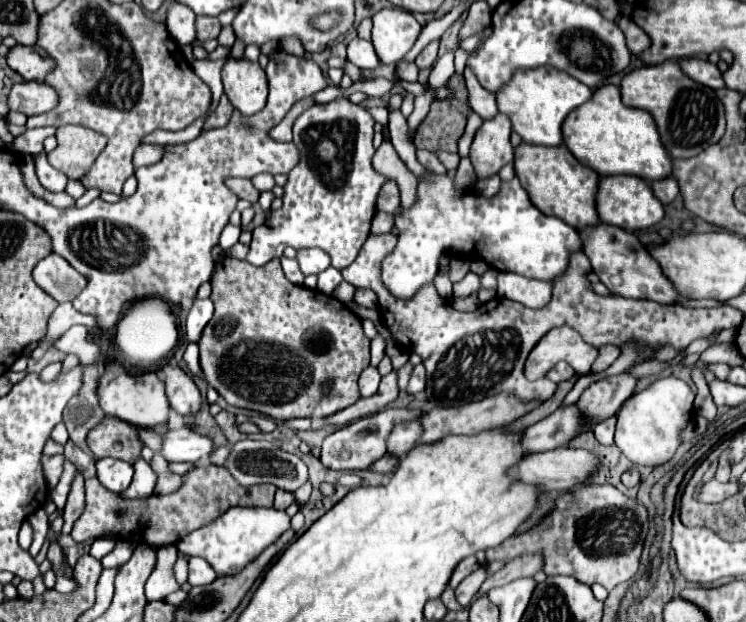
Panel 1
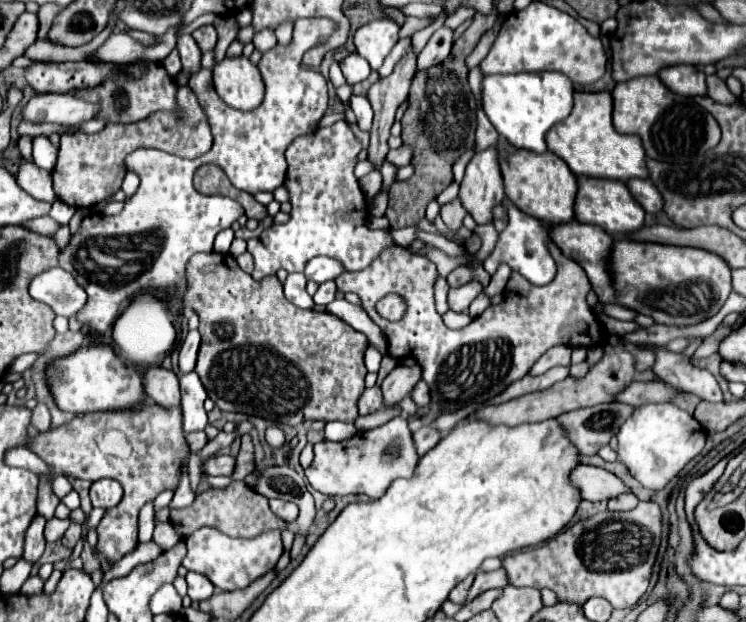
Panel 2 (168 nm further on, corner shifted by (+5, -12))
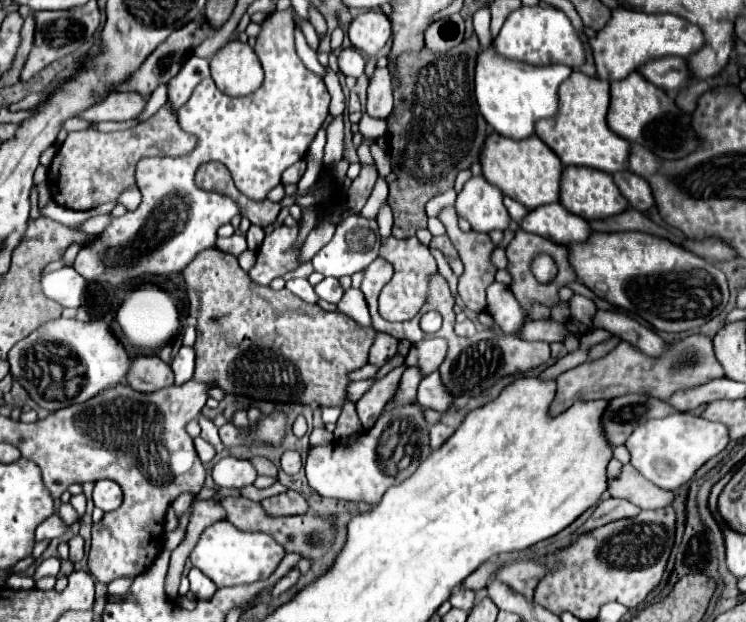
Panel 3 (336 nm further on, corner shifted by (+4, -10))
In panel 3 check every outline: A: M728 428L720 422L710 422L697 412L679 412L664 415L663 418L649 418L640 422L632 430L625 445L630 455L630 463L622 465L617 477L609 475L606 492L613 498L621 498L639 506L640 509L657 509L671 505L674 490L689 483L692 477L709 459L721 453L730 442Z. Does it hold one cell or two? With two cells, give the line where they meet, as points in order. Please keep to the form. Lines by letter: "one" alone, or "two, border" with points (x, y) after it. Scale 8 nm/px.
A: two, border (630, 462), (643, 476), (657, 486), (672, 491)

